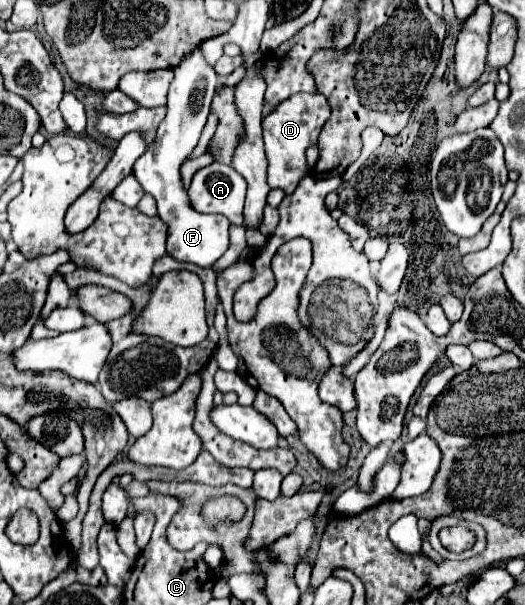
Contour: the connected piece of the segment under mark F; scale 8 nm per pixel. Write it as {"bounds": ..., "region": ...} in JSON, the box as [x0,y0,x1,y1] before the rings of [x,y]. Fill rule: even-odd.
{"bounds":[133,48,229,268],"region":[[[201,48],[193,50],[193,54],[189,54],[189,58],[185,58],[185,62],[181,62],[181,66],[177,66],[173,72],[175,78],[169,88],[167,116],[159,124],[153,144],[135,162],[133,174],[143,186],[145,194],[155,198],[159,218],[167,224],[169,256],[183,262],[193,262],[203,268],[211,268],[213,262],[217,262],[229,246],[229,220],[221,214],[201,214],[191,208],[181,178],[181,164],[189,158],[189,154],[195,150],[201,138],[211,108],[211,100],[219,82],[215,70],[205,64]]]}

